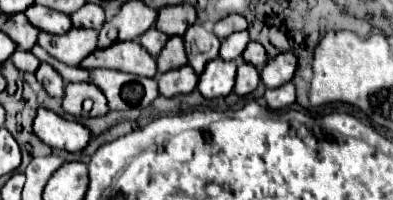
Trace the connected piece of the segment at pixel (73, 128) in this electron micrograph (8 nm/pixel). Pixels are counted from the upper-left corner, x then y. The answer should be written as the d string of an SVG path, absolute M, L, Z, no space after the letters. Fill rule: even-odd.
M38 109L38 115L34 119L34 133L50 147L54 149L66 149L70 153L82 151L92 133L88 127L84 127L78 121L68 121L60 115L56 115L50 109Z

